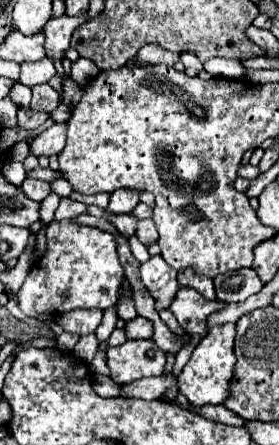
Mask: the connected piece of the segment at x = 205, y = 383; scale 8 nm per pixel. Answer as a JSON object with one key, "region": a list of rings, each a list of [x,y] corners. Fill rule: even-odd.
{"region":[[[226,323],[226,325],[218,325],[212,327],[206,337],[198,343],[198,347],[192,351],[190,361],[184,365],[180,377],[178,377],[178,387],[180,393],[196,407],[208,405],[208,403],[224,403],[226,395],[228,395],[228,383],[234,375],[234,337],[236,337],[236,325],[234,323]]]}

